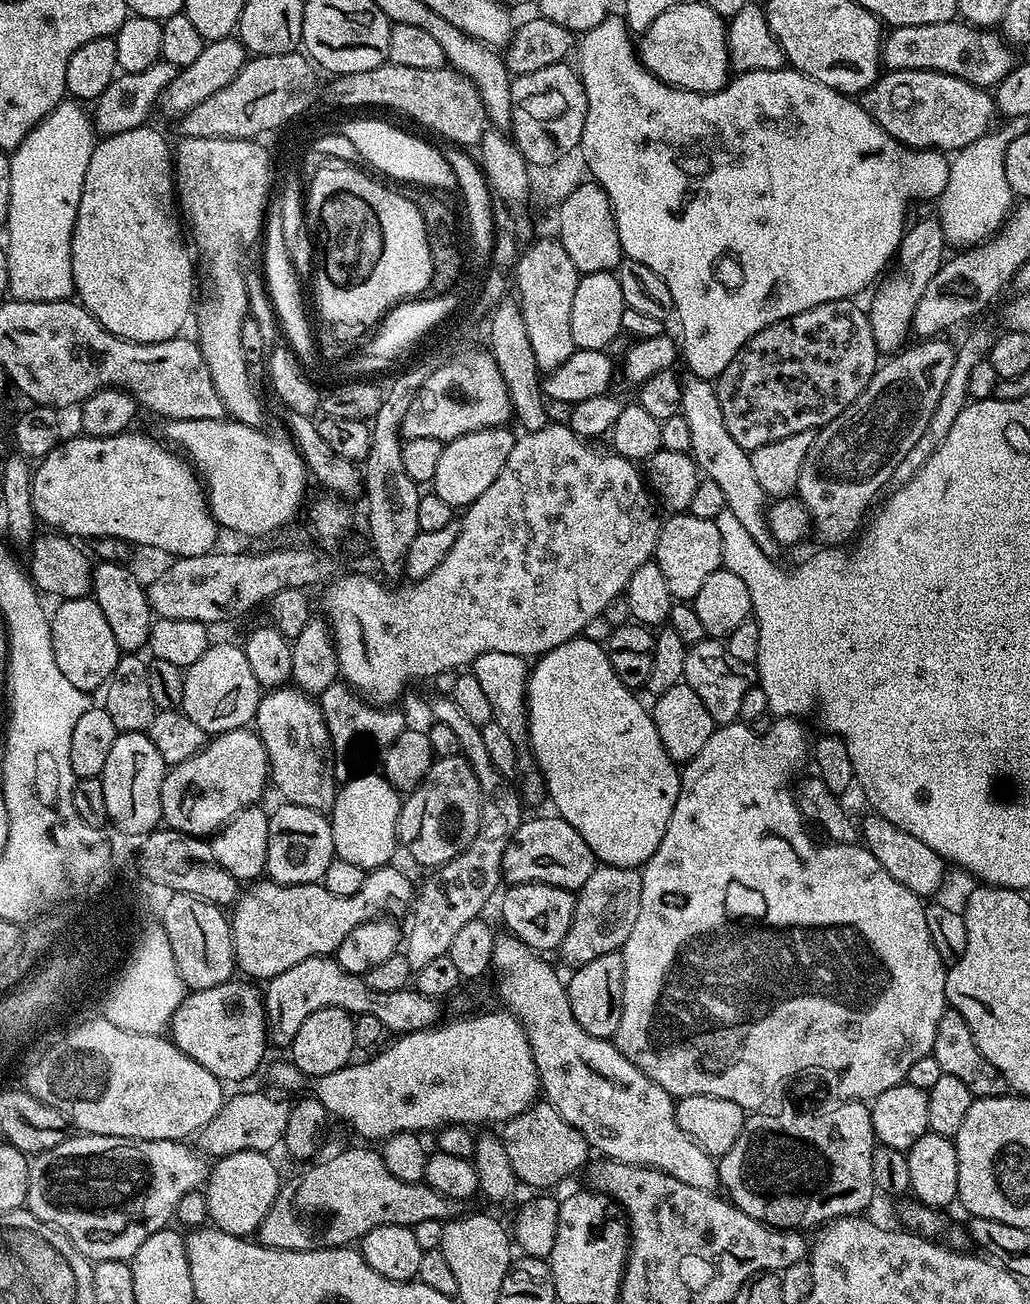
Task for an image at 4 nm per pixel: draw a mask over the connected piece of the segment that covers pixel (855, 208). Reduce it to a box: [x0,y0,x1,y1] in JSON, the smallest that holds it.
[574,14,950,381]

